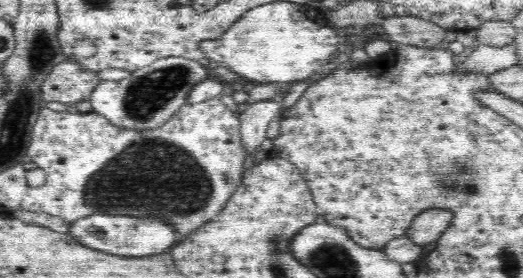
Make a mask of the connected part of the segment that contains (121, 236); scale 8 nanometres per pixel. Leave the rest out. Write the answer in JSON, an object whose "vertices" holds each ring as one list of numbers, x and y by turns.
{"vertices":[[92,214,70,223,69,234,77,236,77,241,89,248,103,250,117,256,149,256,161,254,169,246,179,242,173,226,161,218,137,218,133,216,111,216,111,214]]}

